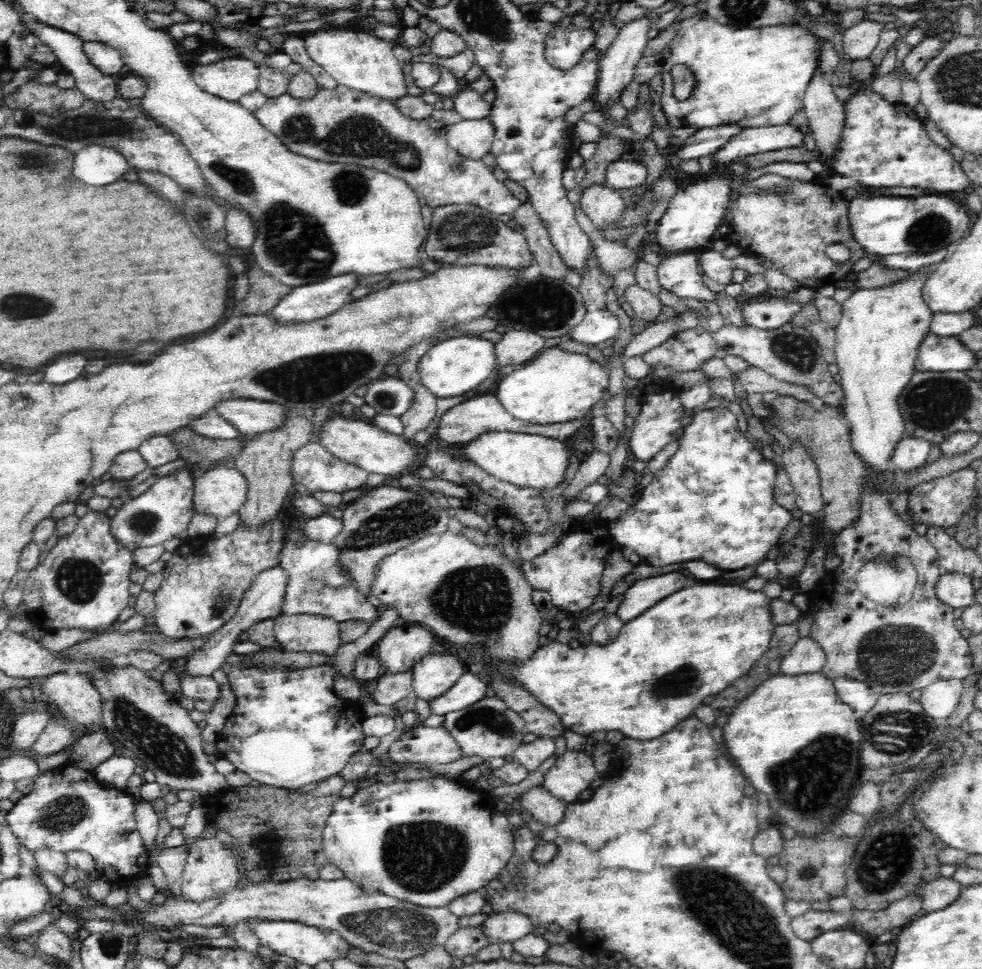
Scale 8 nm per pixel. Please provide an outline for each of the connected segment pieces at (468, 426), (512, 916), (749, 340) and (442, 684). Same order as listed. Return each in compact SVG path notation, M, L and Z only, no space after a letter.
M484 395L475 396L471 399L462 401L461 403L449 408L441 418L436 421L432 429L436 434L436 439L444 440L453 447L463 446L472 442L478 436L489 432L519 432L528 434L537 434L564 442L566 438L570 438L572 434L576 434L582 428L582 418L576 418L568 422L556 424L534 424L524 422L514 418L498 400L497 396Z
M504 911L490 914L483 922L483 928L494 942L510 942L530 934L534 926L527 914Z
M792 322L776 329L758 329L752 326L736 327L726 323L722 330L710 332L720 348L725 348L727 354L733 354L744 359L750 367L756 367L778 380L799 384L814 391L823 402L833 406L837 415L843 410L844 391L841 385L834 381L834 376L828 371L829 362L823 357L822 347L808 333L808 329L792 324Z
M432 652L413 667L412 688L420 700L430 704L446 694L467 671L466 665L460 664L456 656Z

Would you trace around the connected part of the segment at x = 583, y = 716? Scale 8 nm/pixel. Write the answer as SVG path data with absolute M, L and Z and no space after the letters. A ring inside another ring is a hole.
M719 580L715 582L716 584L694 584L694 586L688 586L688 588L682 588L682 590L674 592L672 596L665 597L662 602L658 602L656 606L652 606L644 614L624 623L616 640L606 646L596 646L590 643L582 647L579 644L568 645L555 640L540 646L526 661L483 661L480 666L484 669L484 674L496 675L496 677L504 679L506 683L524 687L532 697L544 704L545 707L552 709L560 717L566 730L574 731L580 735L591 735L595 731L617 730L628 738L641 741L658 738L658 736L668 732L668 729L674 728L682 720L690 717L693 709L702 705L704 698L718 694L724 688L728 688L734 680L747 674L750 668L768 650L776 626L772 616L772 602L774 602L774 599L768 598L761 590L754 592L754 590L746 590L744 586L738 586L735 583L726 583Z

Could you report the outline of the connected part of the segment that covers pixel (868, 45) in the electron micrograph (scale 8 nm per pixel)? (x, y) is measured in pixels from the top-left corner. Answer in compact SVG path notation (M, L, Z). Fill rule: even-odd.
M862 20L843 31L843 51L851 59L868 59L878 45L882 23L874 20Z

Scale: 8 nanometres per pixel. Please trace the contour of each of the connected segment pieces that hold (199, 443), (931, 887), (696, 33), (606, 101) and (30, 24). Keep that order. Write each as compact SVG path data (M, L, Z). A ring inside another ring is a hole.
M182 426L176 428L176 430L172 430L169 437L173 440L175 447L179 450L179 458L190 463L200 463L205 460L218 461L227 457L234 458L240 454L242 446L244 446L244 441L248 439L248 437L245 437L244 440L239 440L238 438L232 440L208 438L207 436L202 436L201 434L194 432L189 426Z
M940 876L926 883L922 890L922 908L926 912L936 912L952 904L960 894L962 885L953 877Z
M706 11L683 19L682 24L680 24L680 28L676 30L676 36L674 40L672 40L670 46L670 57L661 60L660 67L663 81L661 104L669 126L674 129L692 127L698 130L702 128L723 126L726 124L736 124L740 125L740 127L776 127L779 125L789 124L792 116L797 114L800 110L803 110L803 98L806 90L808 90L808 86L810 86L812 78L816 76L816 72L818 72L820 68L820 52L822 52L822 44L824 44L824 41L825 40L816 38L816 36L814 36L814 34L812 34L808 28L800 26L799 22L786 22L786 24L768 24L768 26L760 26L760 28L734 28L720 24L720 22L714 20L714 18L712 18L712 16L710 16ZM675 64L684 64L693 72L696 81L698 81L695 84L693 93L684 101L678 101L673 94L674 83L673 77L671 76L671 71Z
M652 12L638 19L628 21L619 29L613 43L608 50L600 56L599 60L599 76L596 86L596 91L592 96L596 110L604 113L608 119L610 117L610 108L620 106L621 98L624 94L624 88L628 88L628 84L634 80L634 73L638 62L643 58L642 54L645 46L648 45L648 28L652 22Z
M26 12L20 17L22 24L24 24L23 28L28 32L32 32L37 36L37 39L40 39L40 43L49 46L49 48L54 51L54 55L56 55L58 62L62 64L62 68L75 79L75 88L78 89L78 91L82 91L88 100L112 100L112 98L118 97L117 82L119 78L100 72L96 66L93 66L93 64L88 61L82 49L83 41L78 38L78 36L74 35L74 33L45 25Z

